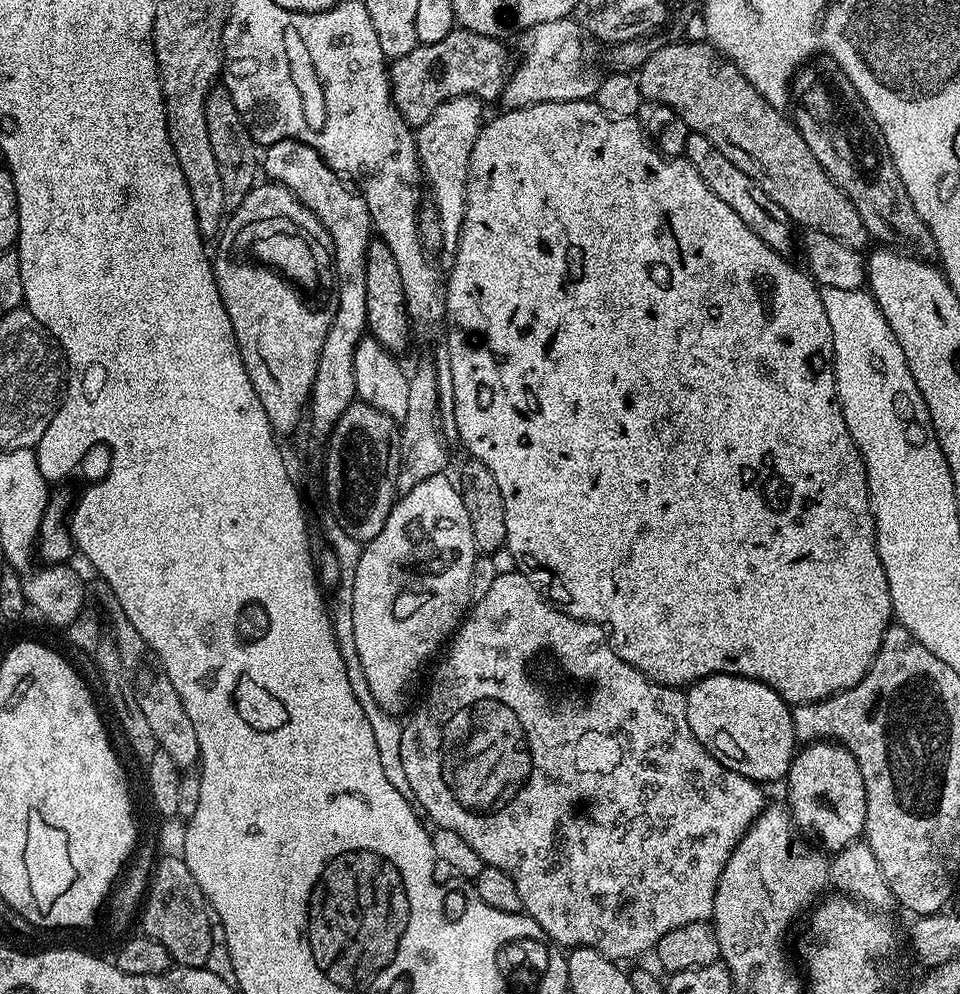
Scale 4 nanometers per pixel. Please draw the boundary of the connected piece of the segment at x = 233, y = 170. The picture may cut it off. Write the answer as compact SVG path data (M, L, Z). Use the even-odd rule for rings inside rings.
M223 86L213 87L212 93L206 98L206 131L210 133L214 162L218 162L218 178L222 182L225 209L236 209L258 183L258 145L252 139L246 122L242 122L238 106L234 106L227 88Z

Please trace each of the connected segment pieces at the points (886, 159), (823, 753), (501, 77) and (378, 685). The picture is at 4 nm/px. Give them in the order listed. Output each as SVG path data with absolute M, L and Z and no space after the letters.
M820 54L809 59L796 69L790 81L790 119L802 134L806 146L810 146L810 154L818 158L822 170L837 184L854 202L854 210L858 210L858 218L862 218L862 226L873 241L897 250L907 249L911 255L931 261L937 255L936 239L928 228L928 222L918 218L918 210L914 210L910 194L906 194L906 186L902 186L902 178L898 166L894 166L894 158L886 146L886 138L876 119L864 104L864 99L852 84L851 76L846 75L835 60Z
M812 742L801 747L788 767L787 784L786 804L797 829L801 833L809 832L804 833L809 837L817 836L821 849L839 850L857 843L863 837L866 790L862 782L862 770L858 770L858 762L850 750L835 742Z
M457 26L442 42L417 43L410 54L391 61L392 100L402 119L415 130L426 123L442 102L452 98L475 96L481 102L499 101L510 75L510 60L508 64L504 44L503 39L474 34Z
M441 474L435 476L434 478L426 478L426 482L420 482L418 486L414 486L414 490L403 493L397 499L396 503L392 506L391 514L386 518L386 526L384 529L378 533L374 539L367 541L362 547L360 561L357 564L357 568L353 574L353 582L351 584L352 592L352 610L353 610L353 622L354 628L350 632L350 638L352 638L352 644L356 647L356 657L354 657L355 663L362 666L362 674L366 674L366 683L370 685L370 694L374 694L374 702L376 703L376 708L382 710L385 708L388 712L400 712L404 708L404 703L408 700L408 687L412 684L412 679L419 674L424 668L424 663L435 654L436 651L439 653L441 649L445 647L446 641L455 633L456 629L460 627L462 621L465 619L466 613L469 611L470 605L474 600L474 592L472 596L472 571L476 568L476 559L478 559L478 553L476 550L476 543L474 542L474 530L470 530L470 514L466 514L466 502L462 502L460 497L460 489L455 483L452 484L447 480L447 475Z

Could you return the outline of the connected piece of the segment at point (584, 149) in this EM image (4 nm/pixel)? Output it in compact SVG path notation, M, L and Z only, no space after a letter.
M571 100L571 101L570 101L570 102L542 102L542 103L541 103L541 104L532 104L532 105L531 105L531 106L530 106L530 107L528 107L528 108L513 108L513 109L511 109L511 110L504 110L504 111L501 111L501 113L502 113L502 114L501 114L501 116L496 116L496 117L494 117L494 118L493 118L493 120L492 120L492 117L491 117L491 119L489 119L489 120L488 120L488 121L487 121L487 123L485 123L485 125L484 125L484 127L483 127L483 128L481 128L481 129L480 129L480 133L479 133L479 134L478 134L478 138L477 138L477 139L476 139L476 141L475 141L475 142L474 142L474 150L473 150L473 151L472 151L472 153L471 153L471 154L470 154L470 170L469 170L469 171L468 171L468 185L467 185L467 186L466 186L466 218L465 218L465 219L464 219L464 221L463 221L463 222L462 222L462 230L461 230L461 231L460 231L460 237L459 237L459 238L458 238L458 246L457 246L457 247L456 247L456 250L455 250L455 253L454 253L454 255L453 255L453 256L452 256L452 257L451 257L451 260L452 260L452 259L453 259L453 260L452 260L452 269L450 269L450 270L449 270L449 269L447 269L447 272L446 272L446 291L445 291L445 294L444 294L444 315L445 315L445 317L446 317L446 332L447 332L447 328L448 328L448 349L446 349L446 355L447 355L447 358L448 358L448 361L449 361L449 362L450 362L450 374L451 374L451 375L452 375L452 381L453 381L453 382L454 382L454 416L455 416L455 418L456 418L456 420L457 420L457 421L458 421L458 440L461 440L461 442L462 442L462 443L464 443L464 444L465 444L465 446L466 446L466 447L468 447L468 452L469 452L469 453L468 453L468 454L467 454L467 455L468 455L468 456L469 456L469 457L471 457L471 459L474 459L474 460L476 460L476 461L477 461L477 462L479 462L479 464L484 464L484 465L485 465L485 466L486 466L486 470L490 470L490 474L494 474L494 478L495 478L495 479L496 479L496 480L497 480L497 482L498 482L498 490L502 490L502 502L503 502L503 503L504 503L504 505L505 505L505 506L506 506L506 534L507 534L507 535L508 535L508 543L507 543L507 545L506 545L506 552L509 552L509 554L510 554L510 555L512 555L512 560L513 560L513 562L514 562L514 563L516 563L516 564L513 564L513 565L515 565L515 567L516 567L516 568L517 568L517 569L518 569L518 571L520 571L520 572L521 572L521 573L522 573L522 575L524 575L524 577L525 577L525 578L527 578L527 580L528 580L528 581L530 581L530 582L531 582L531 583L532 583L532 584L533 584L533 585L534 585L534 587L536 587L536 588L538 588L538 589L540 589L540 591L541 591L541 592L543 592L543 593L544 593L544 595L545 595L545 597L547 597L547 599L548 599L548 600L549 600L549 601L551 601L551 603L553 603L553 604L555 604L555 605L556 605L556 607L557 607L557 608L559 608L559 609L560 609L560 611L561 611L561 612L564 612L564 613L566 613L566 614L567 614L567 615L568 615L568 616L573 616L573 618L574 618L574 619L576 619L576 620L589 620L589 622L590 622L590 623L591 623L591 624L598 624L598 625L601 625L601 626L603 626L603 627L604 627L604 628L605 628L605 629L607 629L607 631L608 631L608 632L609 632L609 633L610 633L610 643L611 643L611 645L612 645L612 649L614 649L614 651L615 651L615 652L616 652L616 653L617 653L617 654L618 654L618 658L622 658L622 662L626 662L626 663L627 663L627 664L629 664L629 665L630 665L630 666L634 666L634 667L635 667L635 668L637 668L637 670L639 670L639 671L640 671L640 672L641 672L641 673L642 673L642 674L643 674L643 676L648 676L648 677L650 677L650 678L651 678L651 679L652 679L652 680L654 680L654 681L656 681L656 683L657 683L657 684L667 684L667 685L668 685L668 687L670 687L670 688L680 688L680 687L681 687L681 686L691 686L691 685L693 685L693 684L695 684L695 683L696 683L696 681L698 681L698 680L701 680L701 679L702 679L702 678L706 678L706 677L707 677L707 676L713 676L713 675L714 675L714 674L730 674L730 675L731 675L731 676L745 676L745 677L746 677L746 678L750 678L750 679L751 679L751 680L757 680L757 681L758 681L758 682L762 682L762 683L763 683L763 684L765 684L765 685L766 685L766 686L770 686L770 687L771 687L771 688L772 688L772 689L774 689L774 690L775 690L775 691L776 691L776 692L777 692L777 693L778 693L778 694L779 694L779 696L781 696L781 698L782 698L782 699L784 699L784 700L785 700L785 701L786 701L786 703L788 703L788 704L789 704L789 706L795 706L795 705L798 705L798 704L812 704L812 703L813 703L813 702L814 702L814 701L816 701L816 700L825 700L825 699L826 699L826 697L827 697L827 696L833 696L833 695L834 695L834 694L838 694L838 693L839 693L839 692L845 692L845 691L846 691L846 689L848 689L848 688L852 688L852 687L853 687L853 686L855 686L855 684L857 684L857 682L858 682L858 681L859 681L859 680L860 680L860 679L861 679L861 678L863 678L863 677L864 677L864 676L865 676L865 675L866 675L866 674L867 674L867 672L868 672L868 671L869 671L869 670L870 670L870 666L871 666L871 665L872 665L872 663L873 663L873 662L874 662L874 658L875 658L875 657L876 657L876 655L877 655L877 654L878 654L878 650L879 650L879 649L880 649L880 647L881 647L881 646L882 646L882 642L883 642L883 641L884 641L884 632L885 632L885 630L886 630L886 629L887 629L887 628L888 628L888 627L889 627L889 626L890 626L890 625L891 625L891 624L892 624L892 623L893 623L893 620L894 620L894 617L893 617L893 615L892 615L892 599L891 599L891 598L890 598L890 586L889 586L889 585L888 585L888 583L887 583L887 582L886 582L886 570L882 570L882 562L881 562L881 561L880 561L880 559L879 559L879 558L878 558L878 546L877 546L877 545L876 545L876 523L875 523L875 522L874 522L874 518L873 518L873 517L872 517L872 507L871 507L871 506L870 506L870 502L869 502L869 501L868 501L868 479L867 479L867 478L866 478L866 466L865 466L865 465L864 465L864 460L863 460L863 459L862 459L862 457L860 457L860 451L859 451L859 450L858 450L858 449L857 449L857 448L856 448L856 444L855 444L855 442L853 442L853 440L852 440L852 436L851 436L851 434L849 434L849 432L848 432L848 427L847 427L847 426L846 426L846 422L845 422L845 421L844 421L844 415L843 415L843 414L841 414L841 412L840 412L840 401L839 401L839 400L837 400L837 399L836 399L836 376L835 376L835 374L834 374L834 373L832 373L832 351L833 351L833 350L834 350L834 338L833 338L833 337L832 337L832 335L831 335L831 334L830 334L830 318L826 318L826 306L822 306L822 298L821 298L821 297L820 297L820 288L819 288L819 287L818 287L818 285L817 285L817 283L816 283L816 281L815 281L815 280L813 280L813 279L812 279L812 277L811 277L811 276L809 276L809 275L808 275L808 273L807 273L807 271L804 271L804 270L800 270L800 272L796 272L796 268L795 268L795 266L794 266L794 265L792 265L792 264L791 264L791 262L790 262L790 261L788 261L788 260L784 260L784 259L788 259L788 258L785 258L785 257L784 257L784 256L783 256L783 255L781 255L781 253L778 253L778 252L775 252L775 250L773 250L773 249L772 249L772 248L771 248L771 247L770 247L770 246L766 246L766 242L762 242L762 238L758 238L758 234L754 234L754 230L750 230L750 226L746 226L746 222L742 222L742 218L738 218L738 214L734 214L734 210L730 210L730 206L726 206L726 202L722 202L722 198L718 198L718 194L714 194L714 190L710 190L710 186L706 186L706 182L702 182L702 178L698 178L698 170L694 170L694 166L693 166L693 165L692 165L692 164L691 164L691 163L690 163L690 161L688 161L688 160L687 160L687 159L686 159L686 158L669 158L669 157L667 157L667 156L661 156L661 155L660 155L660 153L659 153L659 152L657 152L657 151L656 151L656 149L655 149L655 148L653 148L653 147L652 147L652 145L651 145L651 144L649 144L649 143L648 143L648 141L647 141L647 139L646 139L646 137L645 137L645 134L644 134L644 132L643 132L643 130L641 130L641 128L640 128L640 125L639 125L639 124L637 124L637 123L636 123L636 121L635 121L635 119L632 119L632 118L617 118L617 117L614 117L614 116L607 116L607 114L606 114L606 113L605 113L605 112L604 112L604 111L603 111L603 110L601 110L601 108L599 108L599 106L598 106L598 105L597 105L597 104L595 104L595 102L593 102L593 101L592 101L592 100Z

